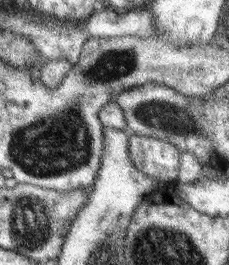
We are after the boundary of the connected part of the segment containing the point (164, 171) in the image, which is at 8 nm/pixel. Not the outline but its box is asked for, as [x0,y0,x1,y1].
[129,135,182,184]

